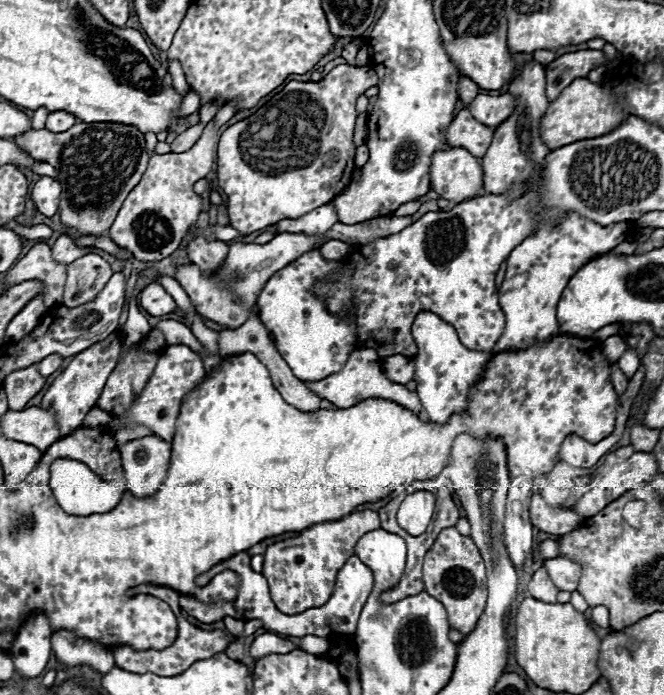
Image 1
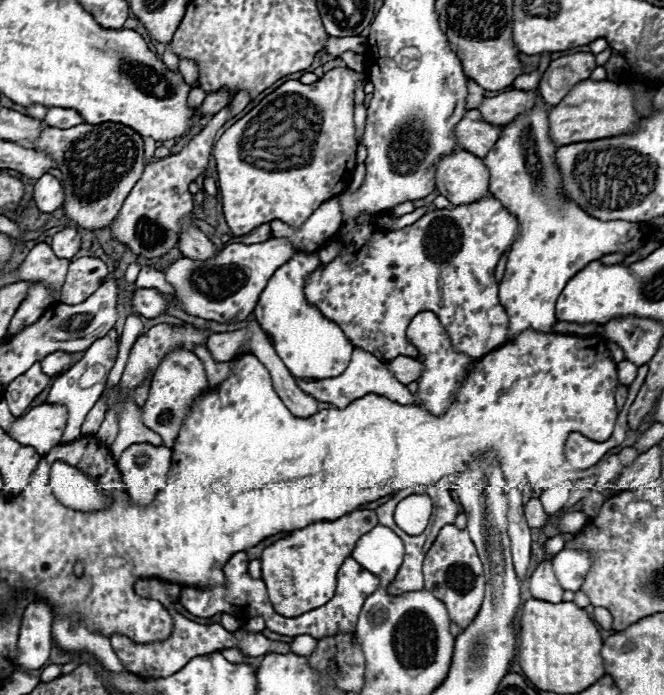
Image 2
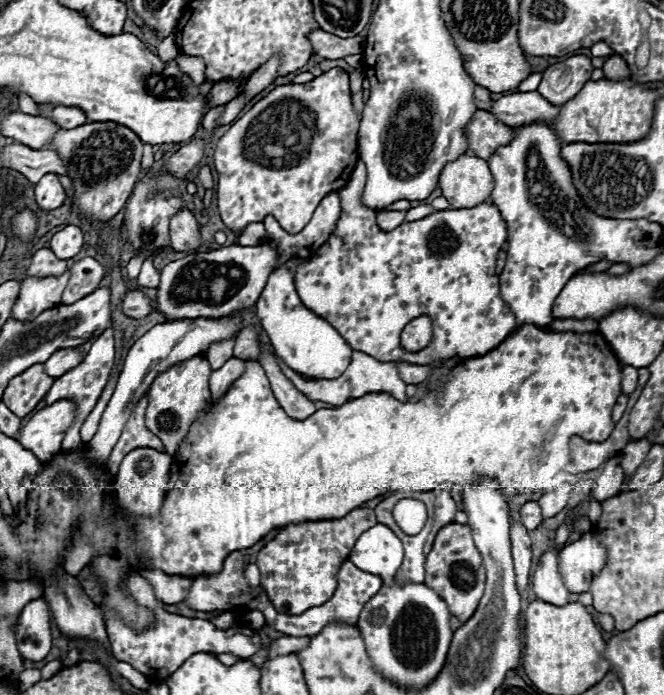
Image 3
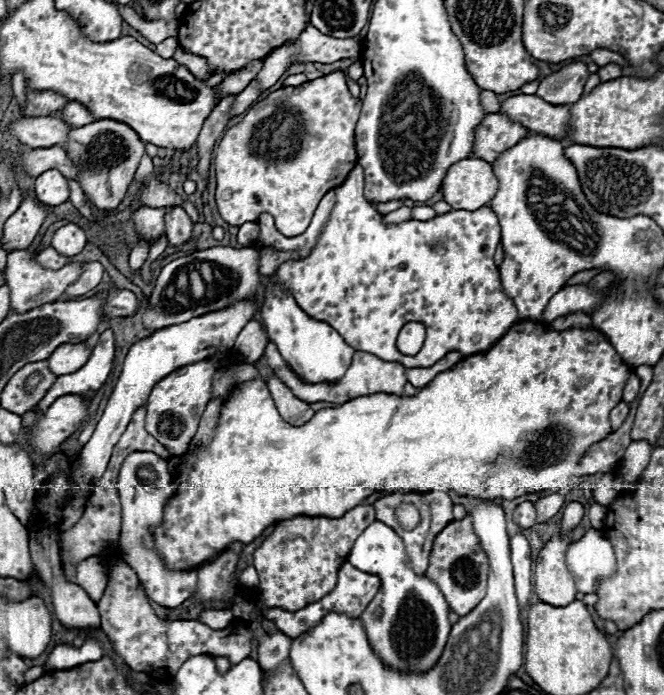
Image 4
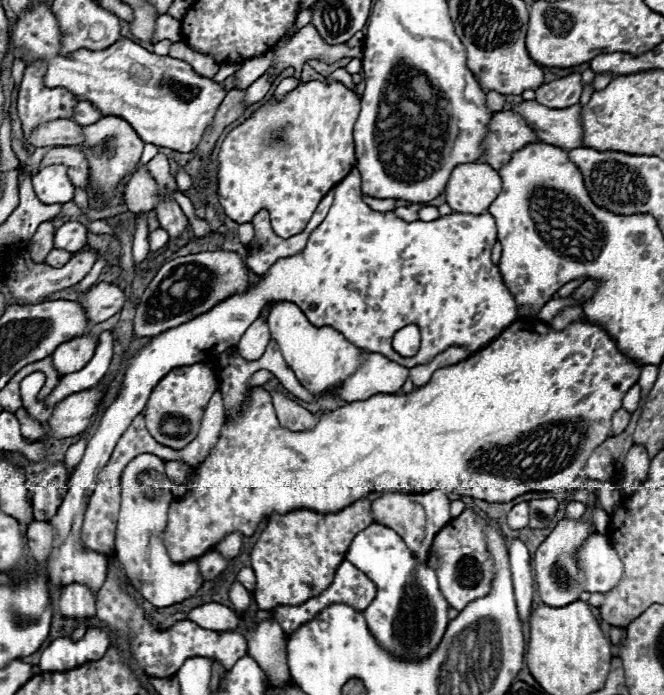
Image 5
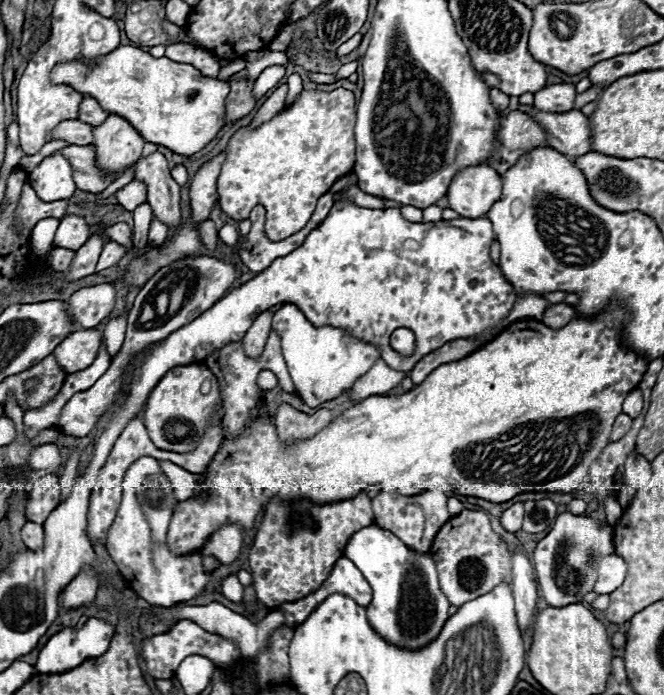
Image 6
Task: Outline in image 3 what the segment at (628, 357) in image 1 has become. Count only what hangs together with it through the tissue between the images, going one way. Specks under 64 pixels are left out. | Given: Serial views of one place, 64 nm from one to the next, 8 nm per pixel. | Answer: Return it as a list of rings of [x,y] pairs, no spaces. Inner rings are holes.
[[[624,364],[624,370],[622,370],[622,392],[626,396],[630,396],[636,390],[636,384],[638,384],[636,368],[630,368],[628,364]]]

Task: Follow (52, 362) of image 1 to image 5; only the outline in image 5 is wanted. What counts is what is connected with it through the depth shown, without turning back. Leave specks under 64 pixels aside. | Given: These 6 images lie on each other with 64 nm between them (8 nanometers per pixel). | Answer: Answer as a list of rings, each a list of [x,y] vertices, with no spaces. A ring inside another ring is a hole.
[[[84,334],[84,336],[76,336],[64,344],[60,344],[54,354],[52,354],[52,360],[54,360],[54,368],[60,372],[60,374],[66,374],[66,372],[78,372],[78,368],[84,368],[94,352],[96,352],[96,338],[92,334]]]

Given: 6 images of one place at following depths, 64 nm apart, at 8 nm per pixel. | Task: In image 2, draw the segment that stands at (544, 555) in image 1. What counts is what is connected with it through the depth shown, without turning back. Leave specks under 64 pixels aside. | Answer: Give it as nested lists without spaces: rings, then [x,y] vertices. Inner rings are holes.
[[[558,534],[558,536],[550,538],[550,540],[546,542],[546,552],[548,552],[550,556],[558,554],[558,552],[564,548],[564,542],[566,542],[566,536],[564,536],[564,534]]]

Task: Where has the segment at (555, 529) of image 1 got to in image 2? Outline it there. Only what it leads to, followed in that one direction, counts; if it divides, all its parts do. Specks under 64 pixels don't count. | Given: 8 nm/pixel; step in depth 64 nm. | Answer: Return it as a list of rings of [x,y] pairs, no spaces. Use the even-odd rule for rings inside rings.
[[[532,498],[530,502],[524,504],[524,516],[526,516],[526,522],[530,528],[542,528],[546,522],[548,522],[548,514],[544,512],[542,504],[538,498]],[[568,512],[564,516],[558,518],[558,530],[566,532],[566,534],[578,534],[588,526],[590,518],[582,512]]]

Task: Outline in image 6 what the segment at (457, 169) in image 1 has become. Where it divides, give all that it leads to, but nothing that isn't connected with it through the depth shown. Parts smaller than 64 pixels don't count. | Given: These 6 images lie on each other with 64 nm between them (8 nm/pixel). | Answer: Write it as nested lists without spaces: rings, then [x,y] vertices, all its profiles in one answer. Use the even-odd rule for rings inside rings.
[[[470,166],[458,172],[456,178],[452,180],[448,190],[448,202],[450,202],[450,208],[464,218],[484,218],[492,208],[492,204],[500,200],[500,194],[502,194],[502,178],[498,172],[494,172],[494,168]]]

